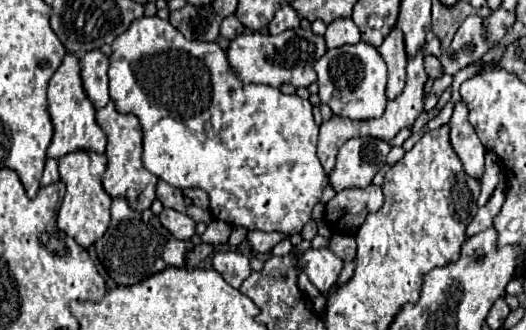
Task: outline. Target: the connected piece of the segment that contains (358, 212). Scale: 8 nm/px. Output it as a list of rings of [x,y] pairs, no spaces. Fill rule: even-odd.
[[[380,186],[350,188],[338,192],[324,212],[324,222],[332,234],[356,234],[370,212],[378,212],[384,204]]]

